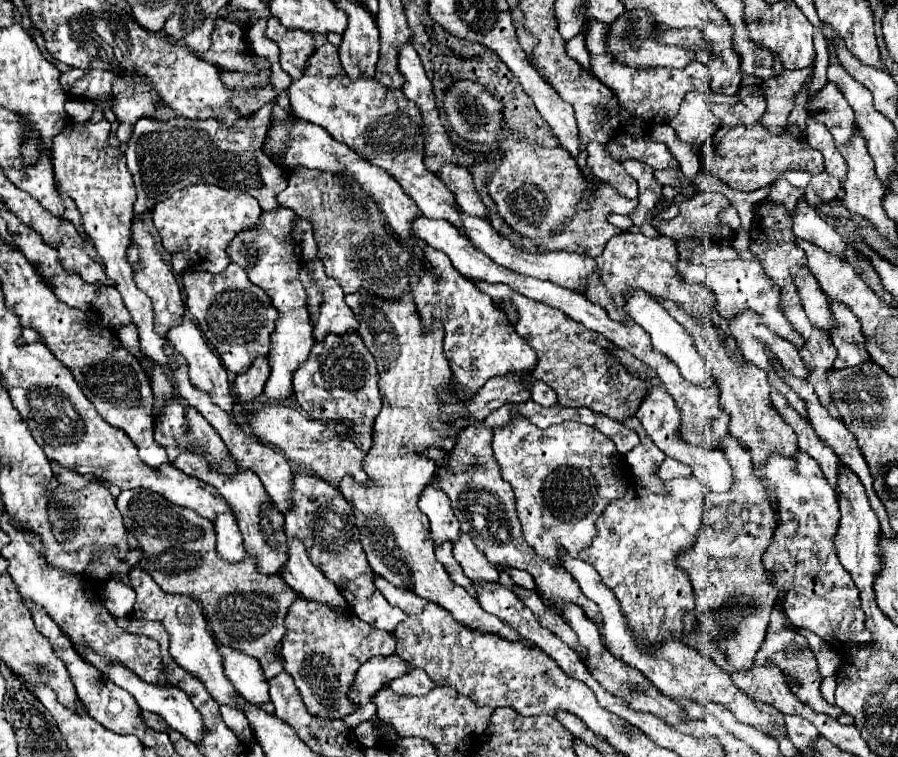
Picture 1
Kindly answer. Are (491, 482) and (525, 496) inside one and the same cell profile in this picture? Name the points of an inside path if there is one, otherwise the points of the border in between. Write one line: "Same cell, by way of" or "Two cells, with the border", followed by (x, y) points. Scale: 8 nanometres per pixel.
Two cells, with the border (493, 431), (492, 450), (499, 464), (501, 477), (506, 482), (509, 482), (514, 489), (516, 512), (523, 528), (525, 541), (536, 550)

